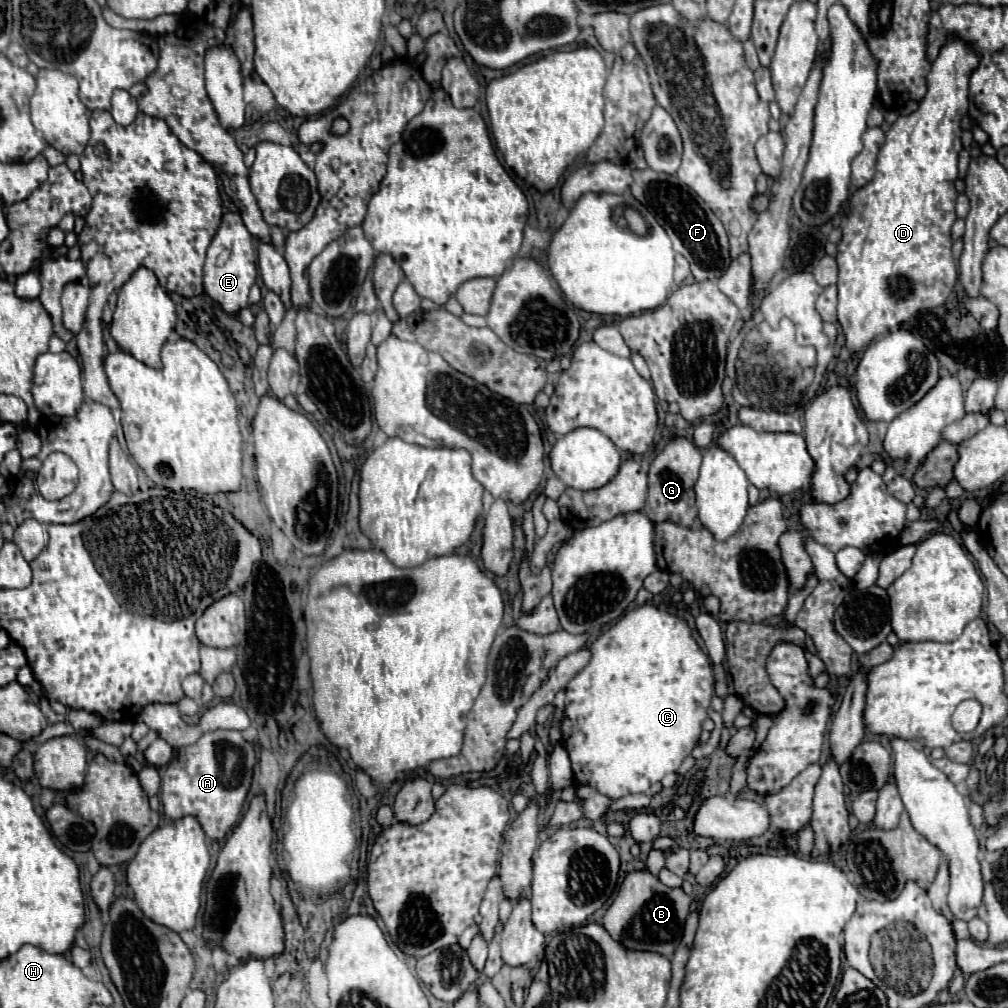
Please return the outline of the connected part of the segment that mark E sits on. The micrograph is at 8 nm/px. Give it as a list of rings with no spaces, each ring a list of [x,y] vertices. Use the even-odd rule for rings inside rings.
[[[224,213],[218,233],[214,235],[206,263],[204,263],[204,291],[210,299],[214,299],[224,313],[238,315],[240,309],[248,307],[248,293],[252,283],[256,281],[256,245],[254,237],[242,223],[242,217],[238,213]],[[224,253],[228,253],[228,259],[224,261]]]

